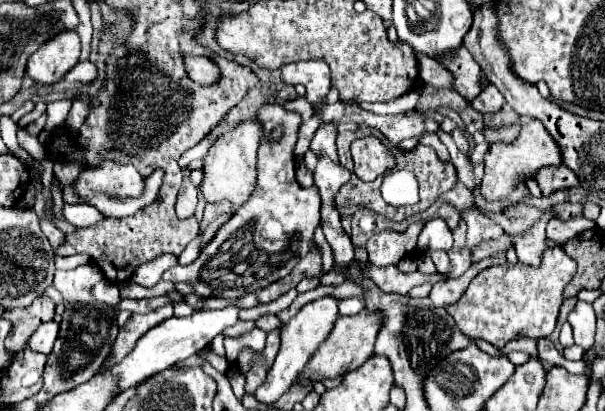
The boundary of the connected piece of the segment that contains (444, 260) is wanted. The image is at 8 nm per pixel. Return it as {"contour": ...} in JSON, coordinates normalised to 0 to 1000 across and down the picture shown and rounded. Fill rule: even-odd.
{"contour":[[[719,611],[711,625],[719,642],[722,659],[731,667],[739,667],[744,652],[744,630],[739,613]]]}

